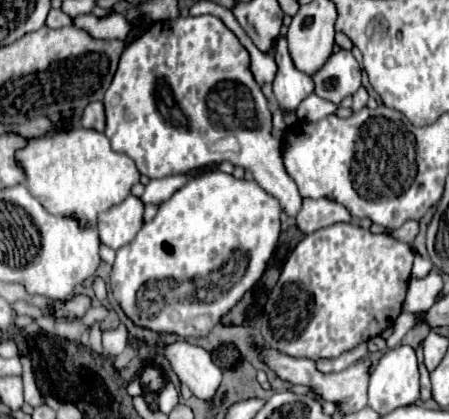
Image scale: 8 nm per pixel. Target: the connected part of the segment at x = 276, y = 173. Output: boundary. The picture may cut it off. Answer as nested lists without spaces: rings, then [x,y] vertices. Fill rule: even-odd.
[[[178,17],[158,25],[154,23],[142,37],[124,49],[118,71],[104,95],[104,107],[104,133],[110,139],[112,149],[132,157],[142,175],[158,179],[230,161],[232,165],[252,171],[254,179],[280,201],[288,215],[294,217],[300,211],[302,197],[282,165],[280,141],[270,133],[272,111],[250,73],[250,55],[220,17]]]

